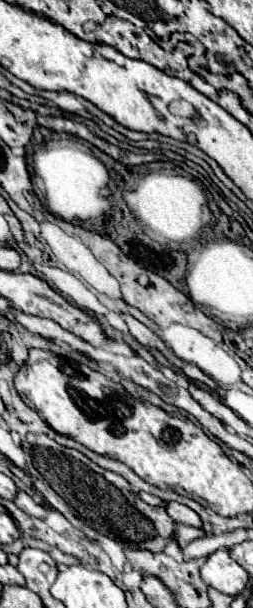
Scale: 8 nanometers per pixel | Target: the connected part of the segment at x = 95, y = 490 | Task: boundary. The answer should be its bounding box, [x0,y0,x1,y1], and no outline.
[23,433,173,551]

